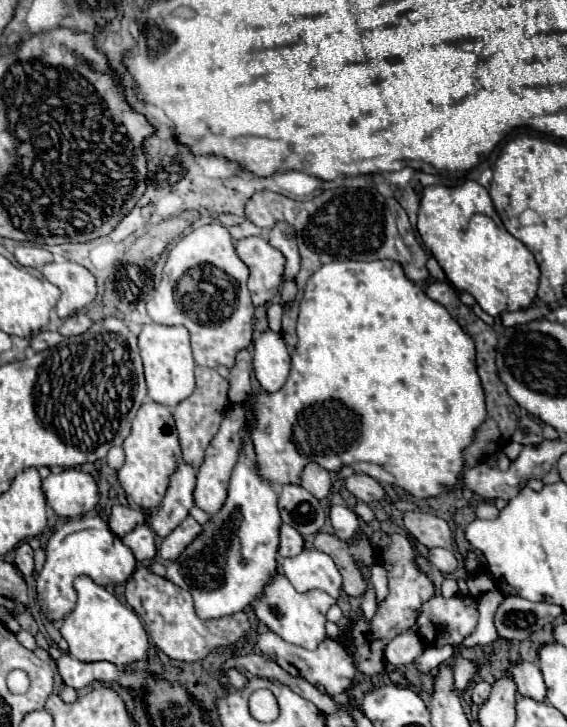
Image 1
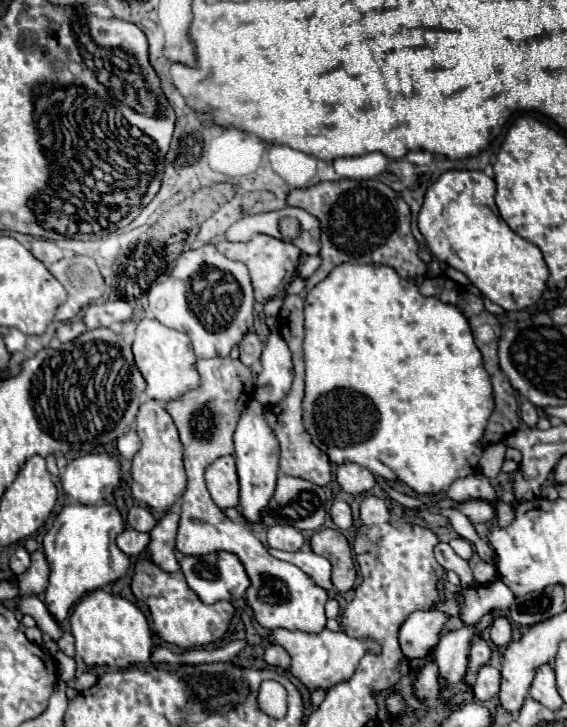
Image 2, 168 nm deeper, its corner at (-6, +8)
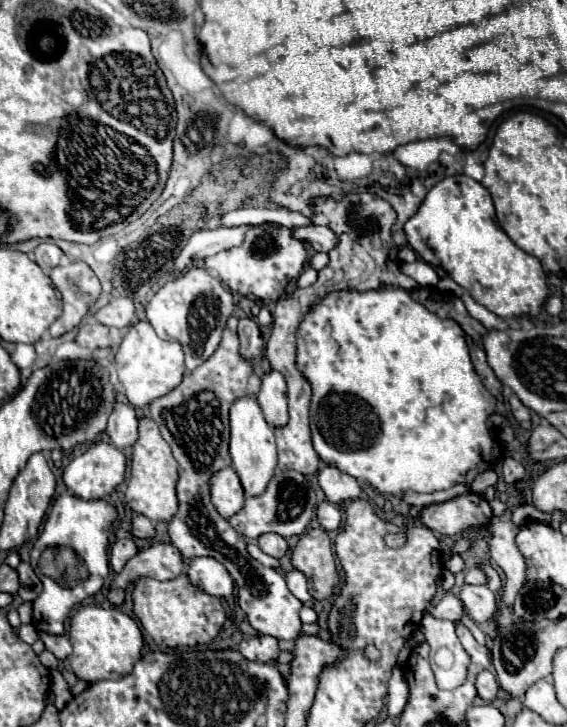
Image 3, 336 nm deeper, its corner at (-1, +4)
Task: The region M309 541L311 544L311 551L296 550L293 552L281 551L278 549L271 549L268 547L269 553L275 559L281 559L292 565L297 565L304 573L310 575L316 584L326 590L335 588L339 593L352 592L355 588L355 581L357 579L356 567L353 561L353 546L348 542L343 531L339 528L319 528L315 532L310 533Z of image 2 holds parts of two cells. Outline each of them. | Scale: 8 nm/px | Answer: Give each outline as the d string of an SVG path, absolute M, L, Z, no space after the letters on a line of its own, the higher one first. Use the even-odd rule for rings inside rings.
M319 528L310 533L311 551L332 562L332 584L341 594L352 592L357 579L353 561L353 546L339 528Z
M268 547L269 553L275 559L281 559L292 565L297 565L304 573L310 575L316 584L326 590L332 590L332 562L327 557L314 553L314 551L296 550L293 552L281 551L278 549L271 549Z

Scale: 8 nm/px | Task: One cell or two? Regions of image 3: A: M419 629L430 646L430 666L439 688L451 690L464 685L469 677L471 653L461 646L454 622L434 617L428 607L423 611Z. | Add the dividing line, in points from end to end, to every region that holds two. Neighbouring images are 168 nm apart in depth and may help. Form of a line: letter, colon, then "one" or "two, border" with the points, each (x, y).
A: one

